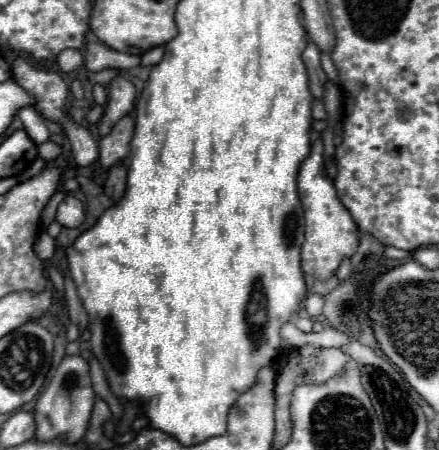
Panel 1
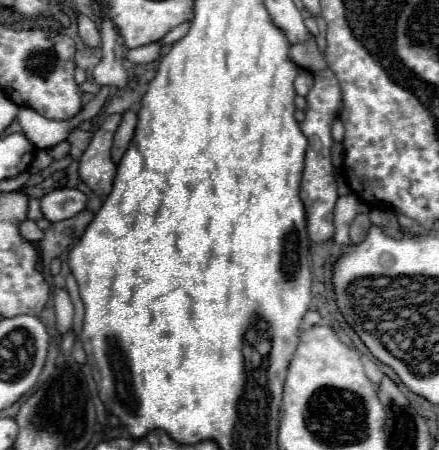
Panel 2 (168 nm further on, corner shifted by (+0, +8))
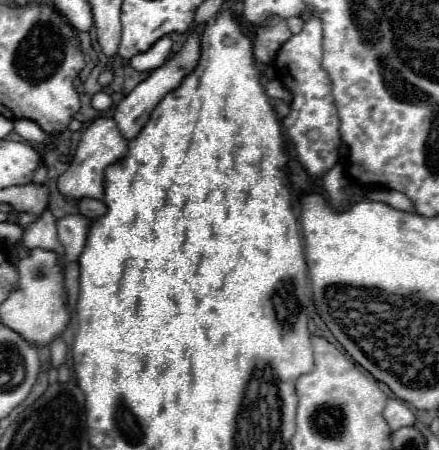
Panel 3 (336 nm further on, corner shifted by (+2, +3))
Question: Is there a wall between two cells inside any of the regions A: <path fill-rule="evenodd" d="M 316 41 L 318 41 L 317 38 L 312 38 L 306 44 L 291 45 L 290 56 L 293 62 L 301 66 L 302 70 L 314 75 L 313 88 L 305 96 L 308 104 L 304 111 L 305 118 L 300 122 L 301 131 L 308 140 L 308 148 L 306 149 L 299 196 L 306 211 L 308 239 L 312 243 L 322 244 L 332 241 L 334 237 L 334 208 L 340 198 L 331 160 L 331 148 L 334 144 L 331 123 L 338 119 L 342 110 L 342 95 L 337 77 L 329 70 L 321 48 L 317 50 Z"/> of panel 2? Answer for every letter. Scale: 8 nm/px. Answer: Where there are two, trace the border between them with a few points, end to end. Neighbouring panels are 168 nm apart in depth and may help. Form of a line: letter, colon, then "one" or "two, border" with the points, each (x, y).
A: one

